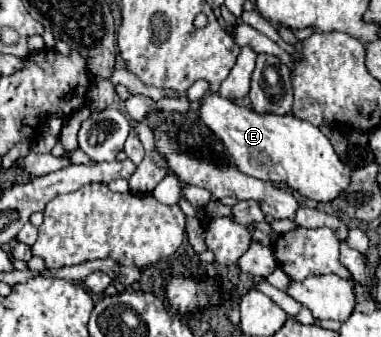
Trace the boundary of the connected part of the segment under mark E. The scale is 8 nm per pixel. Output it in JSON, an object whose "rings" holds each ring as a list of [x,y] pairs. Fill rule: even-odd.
{"rings":[[[206,90],[200,100],[202,122],[222,138],[226,152],[232,156],[234,164],[238,164],[240,172],[264,182],[284,182],[300,196],[320,204],[334,200],[348,186],[350,176],[344,172],[344,164],[336,156],[330,140],[314,124],[292,114],[258,114],[210,90]]]}

